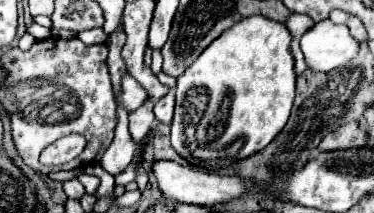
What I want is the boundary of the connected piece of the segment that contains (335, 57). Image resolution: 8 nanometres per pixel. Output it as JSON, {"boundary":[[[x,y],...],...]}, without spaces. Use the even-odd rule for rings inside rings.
{"boundary":[[[330,19],[314,23],[300,39],[306,65],[312,71],[332,71],[348,65],[358,53],[358,41],[348,33],[346,25],[336,25]]]}

